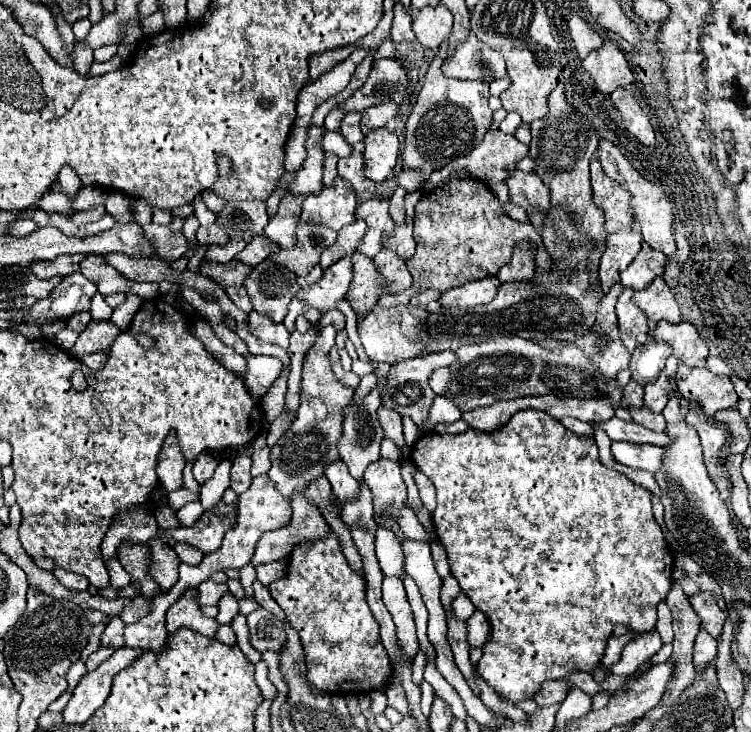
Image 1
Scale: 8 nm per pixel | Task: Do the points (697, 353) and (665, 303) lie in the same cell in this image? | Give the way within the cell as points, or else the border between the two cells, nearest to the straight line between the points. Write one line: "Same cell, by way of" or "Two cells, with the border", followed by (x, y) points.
Two cells, with the border (654, 325), (656, 325), (659, 321), (662, 320), (674, 324), (682, 323), (682, 320)

